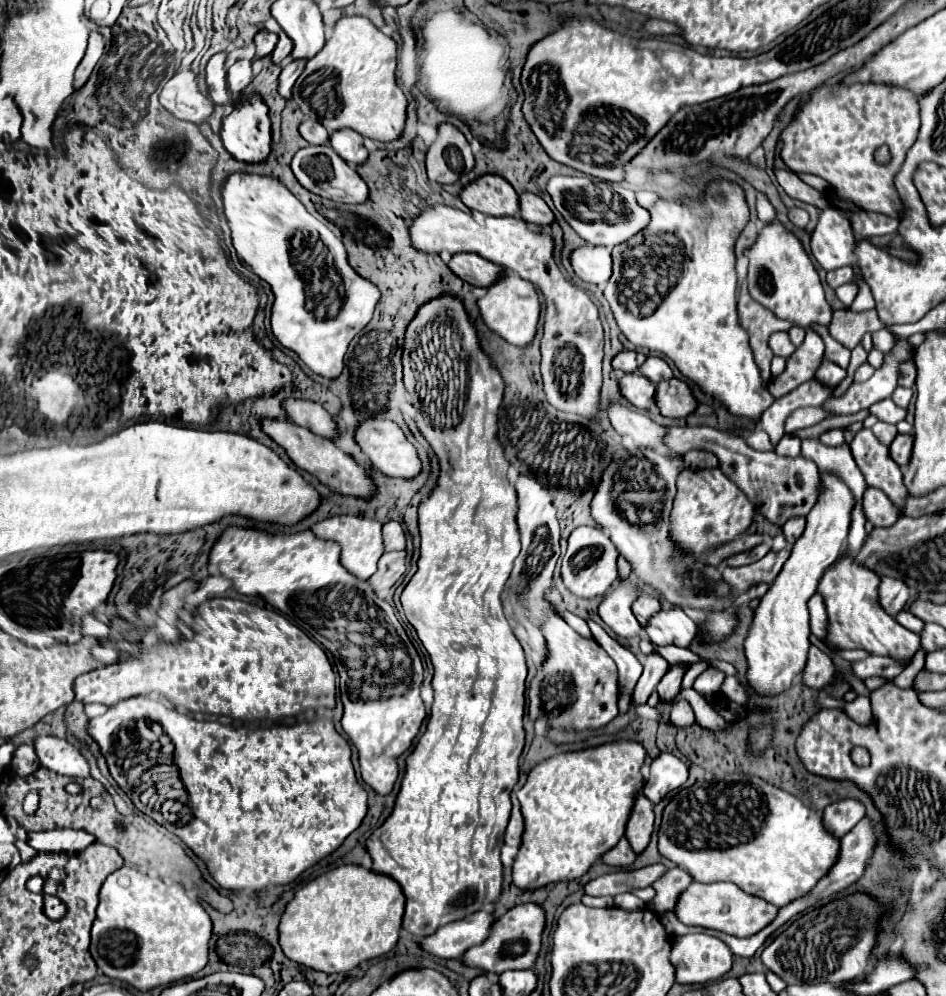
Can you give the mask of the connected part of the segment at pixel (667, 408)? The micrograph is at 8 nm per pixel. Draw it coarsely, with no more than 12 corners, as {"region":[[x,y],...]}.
{"region":[[677,378],[657,384],[665,418],[687,418],[697,408],[691,388]]}

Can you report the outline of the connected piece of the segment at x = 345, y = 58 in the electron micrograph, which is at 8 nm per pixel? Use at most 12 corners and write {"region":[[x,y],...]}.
{"region":[[339,18],[293,88],[337,132],[395,142],[397,42]]}

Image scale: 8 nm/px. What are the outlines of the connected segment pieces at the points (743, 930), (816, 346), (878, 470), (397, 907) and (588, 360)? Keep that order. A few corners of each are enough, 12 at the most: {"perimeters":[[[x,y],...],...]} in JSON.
{"perimeters":[[[693,882],[683,924],[757,934],[779,908],[729,882]],[[815,330],[787,358],[785,372],[771,380],[779,398],[815,378],[825,344]],[[867,428],[849,446],[867,484],[901,508],[907,492],[889,446]],[[345,864],[287,904],[285,956],[327,974],[397,946],[405,894]],[[429,206],[423,252],[475,252],[545,296],[547,400],[597,414],[603,324],[521,218]]]}

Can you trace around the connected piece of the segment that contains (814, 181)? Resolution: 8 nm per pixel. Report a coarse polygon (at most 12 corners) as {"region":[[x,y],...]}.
{"region":[[797,173],[806,184],[826,193],[829,184],[811,174]]}

